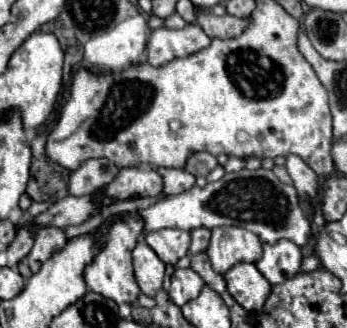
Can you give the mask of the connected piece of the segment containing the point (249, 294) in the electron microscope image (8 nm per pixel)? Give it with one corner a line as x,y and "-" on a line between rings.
247,262
235,264
225,274
225,282
227,282
229,294
245,310
251,310
251,312
261,310
271,292
271,284
265,280
265,276
261,276
261,272
257,272
255,264
247,264

